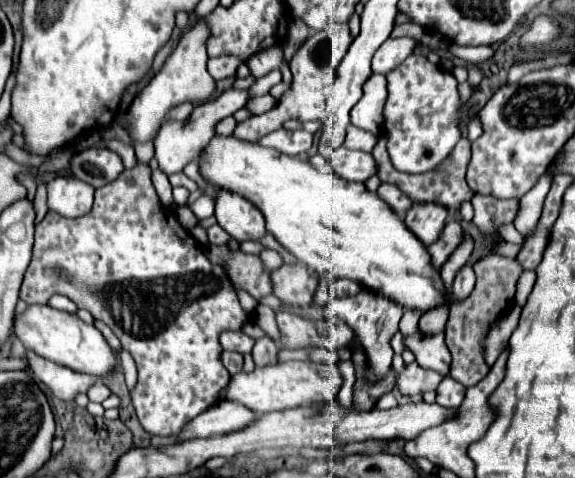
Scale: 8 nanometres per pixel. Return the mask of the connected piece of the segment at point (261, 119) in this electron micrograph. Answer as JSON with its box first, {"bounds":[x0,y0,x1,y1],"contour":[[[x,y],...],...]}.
{"bounds":[234,22,354,142],"contour":[[[330,22],[326,28],[322,28],[320,32],[312,34],[304,46],[292,56],[290,60],[290,68],[292,68],[292,86],[290,90],[280,98],[280,102],[276,104],[274,110],[260,114],[260,116],[250,116],[248,120],[240,122],[234,130],[234,138],[238,140],[246,140],[246,142],[256,142],[262,136],[266,136],[268,132],[276,130],[282,126],[284,120],[288,118],[296,118],[300,122],[306,120],[324,120],[326,118],[326,92],[328,86],[332,84],[336,70],[344,58],[344,54],[348,52],[350,44],[354,42],[354,36],[348,28],[348,24],[340,24],[340,22]]]}

